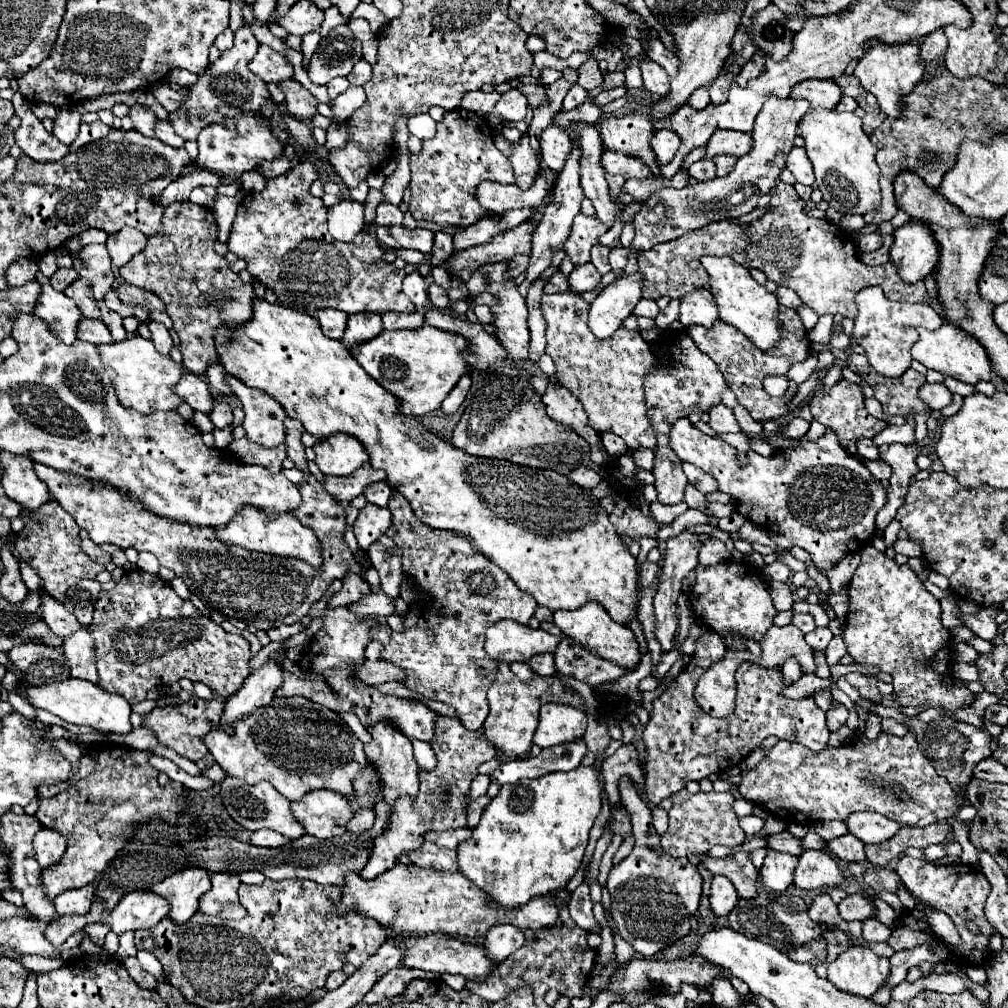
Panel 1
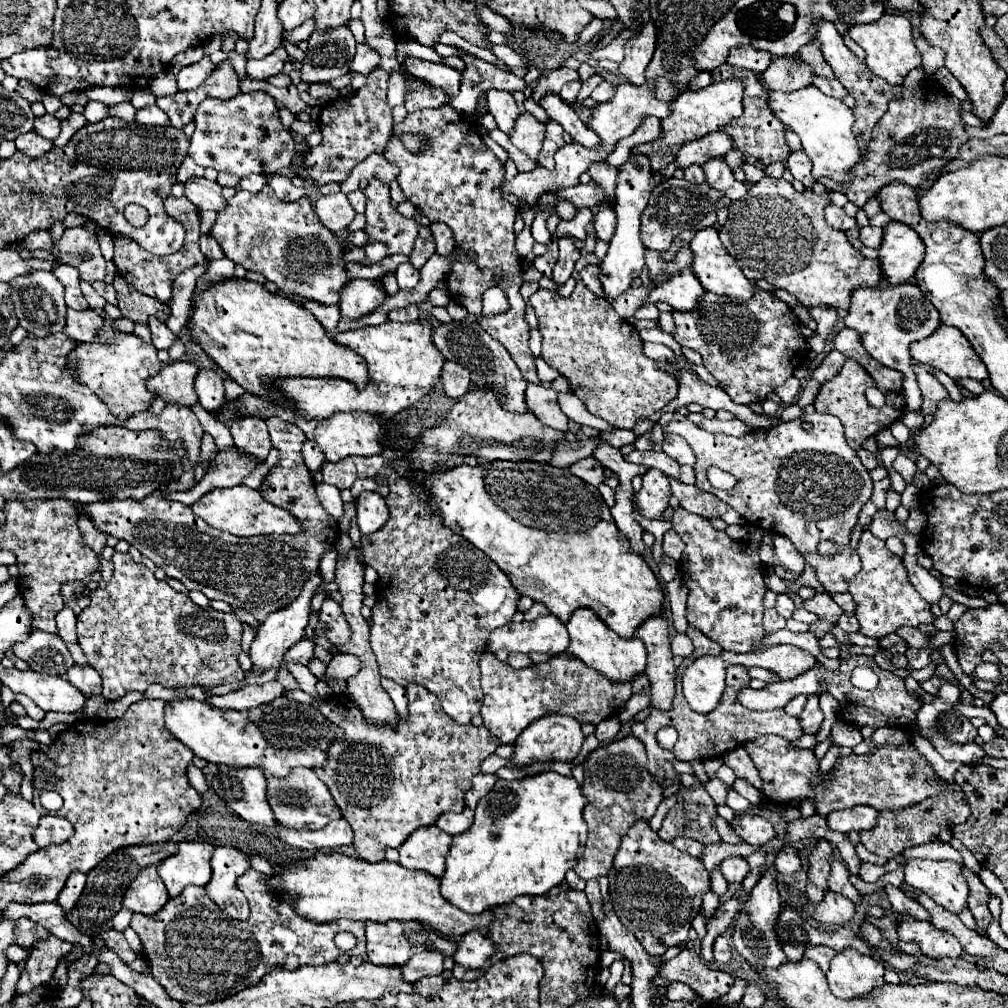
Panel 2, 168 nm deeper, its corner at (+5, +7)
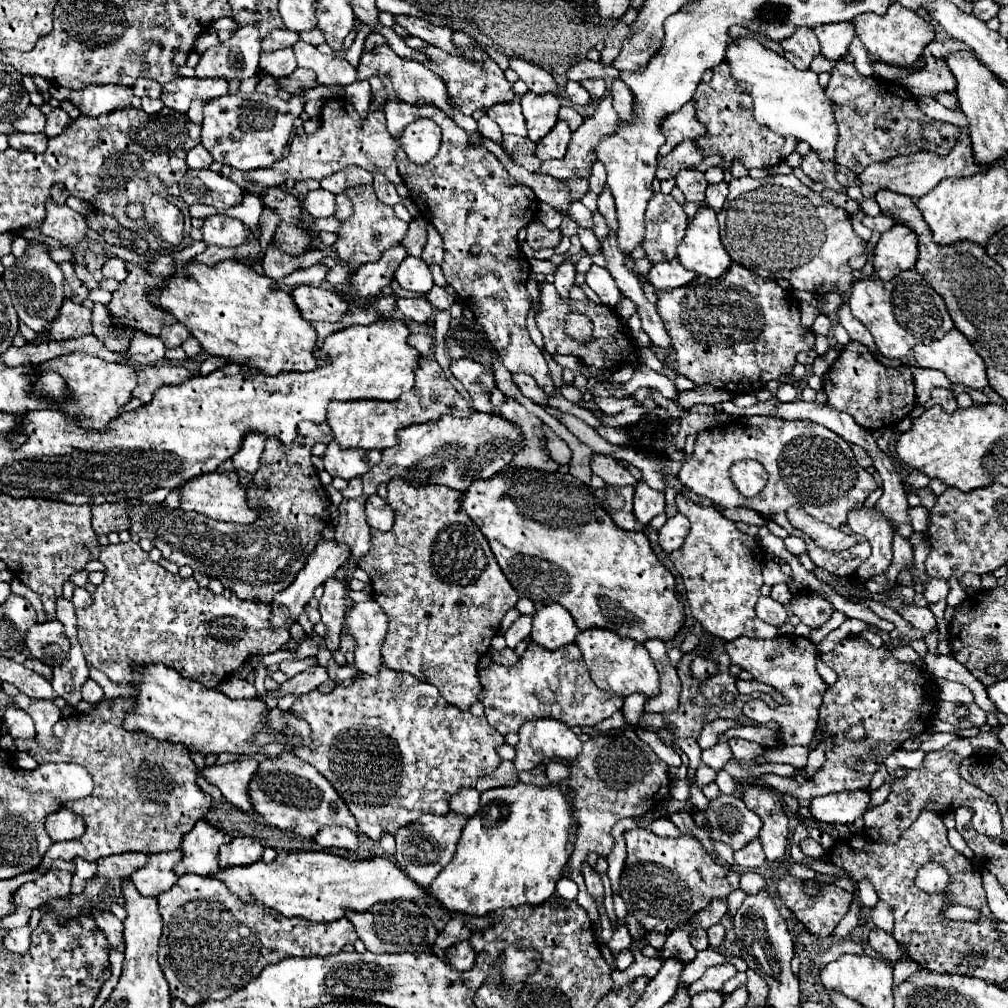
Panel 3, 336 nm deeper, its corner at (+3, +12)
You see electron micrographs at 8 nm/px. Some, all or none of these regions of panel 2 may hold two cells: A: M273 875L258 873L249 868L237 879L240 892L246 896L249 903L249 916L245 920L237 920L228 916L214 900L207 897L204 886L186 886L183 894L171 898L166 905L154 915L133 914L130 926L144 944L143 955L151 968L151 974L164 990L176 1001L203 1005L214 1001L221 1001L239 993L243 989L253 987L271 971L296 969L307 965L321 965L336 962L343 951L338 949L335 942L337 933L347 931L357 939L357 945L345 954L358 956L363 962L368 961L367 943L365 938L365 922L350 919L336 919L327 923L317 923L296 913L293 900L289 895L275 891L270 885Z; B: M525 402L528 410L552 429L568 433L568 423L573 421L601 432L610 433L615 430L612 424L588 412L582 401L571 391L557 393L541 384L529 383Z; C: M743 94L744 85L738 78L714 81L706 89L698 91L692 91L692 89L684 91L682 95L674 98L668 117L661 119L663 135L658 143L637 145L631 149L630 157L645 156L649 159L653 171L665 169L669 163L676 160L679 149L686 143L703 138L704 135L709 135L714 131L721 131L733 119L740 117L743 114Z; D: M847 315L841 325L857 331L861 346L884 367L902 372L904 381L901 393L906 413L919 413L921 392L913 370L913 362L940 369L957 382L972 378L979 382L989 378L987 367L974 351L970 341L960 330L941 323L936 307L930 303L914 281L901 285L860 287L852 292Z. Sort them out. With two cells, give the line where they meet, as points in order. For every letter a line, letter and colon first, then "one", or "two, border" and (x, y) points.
A: one
B: two, border (559, 393), (557, 395), (557, 405), (570, 420)
C: one
D: two, border (941, 323), (929, 335), (914, 341), (909, 346), (910, 358), (913, 361)

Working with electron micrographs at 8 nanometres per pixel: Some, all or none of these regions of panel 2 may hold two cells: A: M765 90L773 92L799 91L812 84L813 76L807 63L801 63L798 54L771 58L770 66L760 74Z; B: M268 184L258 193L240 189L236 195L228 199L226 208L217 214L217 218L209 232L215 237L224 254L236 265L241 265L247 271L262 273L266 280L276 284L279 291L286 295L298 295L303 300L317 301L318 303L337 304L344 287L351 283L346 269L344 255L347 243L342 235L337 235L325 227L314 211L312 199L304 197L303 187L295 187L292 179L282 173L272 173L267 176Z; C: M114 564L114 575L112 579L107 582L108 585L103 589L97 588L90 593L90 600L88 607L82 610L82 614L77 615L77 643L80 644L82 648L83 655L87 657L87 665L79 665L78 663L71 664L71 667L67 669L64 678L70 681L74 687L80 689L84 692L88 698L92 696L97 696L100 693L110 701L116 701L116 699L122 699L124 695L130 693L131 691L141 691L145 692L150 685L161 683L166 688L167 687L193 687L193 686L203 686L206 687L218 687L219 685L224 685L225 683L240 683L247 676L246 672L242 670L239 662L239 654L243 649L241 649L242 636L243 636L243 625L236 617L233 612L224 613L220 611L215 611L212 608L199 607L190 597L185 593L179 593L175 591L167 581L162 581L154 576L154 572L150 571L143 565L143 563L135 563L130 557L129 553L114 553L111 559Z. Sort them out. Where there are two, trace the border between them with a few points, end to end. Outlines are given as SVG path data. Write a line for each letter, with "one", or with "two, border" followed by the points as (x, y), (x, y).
A: one
B: two, border (268, 184), (273, 192), (282, 200), (291, 201), (303, 197)
C: two, border (88, 664), (95, 669), (100, 677), (101, 692)

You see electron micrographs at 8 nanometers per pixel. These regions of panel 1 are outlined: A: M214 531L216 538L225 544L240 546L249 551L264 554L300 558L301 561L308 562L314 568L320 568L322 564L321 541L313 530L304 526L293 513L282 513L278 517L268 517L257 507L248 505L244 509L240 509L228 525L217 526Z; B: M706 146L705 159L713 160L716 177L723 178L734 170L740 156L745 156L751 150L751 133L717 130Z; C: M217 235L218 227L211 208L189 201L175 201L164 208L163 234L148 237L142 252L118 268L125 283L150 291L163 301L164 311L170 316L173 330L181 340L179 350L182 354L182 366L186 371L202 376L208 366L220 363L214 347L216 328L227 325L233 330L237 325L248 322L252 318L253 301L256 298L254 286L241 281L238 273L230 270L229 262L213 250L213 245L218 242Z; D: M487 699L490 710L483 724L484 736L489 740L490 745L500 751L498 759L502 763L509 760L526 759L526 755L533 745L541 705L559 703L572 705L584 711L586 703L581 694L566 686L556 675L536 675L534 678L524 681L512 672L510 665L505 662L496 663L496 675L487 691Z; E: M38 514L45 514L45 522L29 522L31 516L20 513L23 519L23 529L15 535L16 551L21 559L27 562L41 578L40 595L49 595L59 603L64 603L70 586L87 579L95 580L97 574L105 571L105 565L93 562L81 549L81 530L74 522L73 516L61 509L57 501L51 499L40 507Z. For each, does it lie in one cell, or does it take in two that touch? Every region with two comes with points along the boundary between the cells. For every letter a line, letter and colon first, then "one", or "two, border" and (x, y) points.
A: one
B: two, border (712, 159), (719, 154), (732, 155), (737, 159)
C: one
D: one
E: one

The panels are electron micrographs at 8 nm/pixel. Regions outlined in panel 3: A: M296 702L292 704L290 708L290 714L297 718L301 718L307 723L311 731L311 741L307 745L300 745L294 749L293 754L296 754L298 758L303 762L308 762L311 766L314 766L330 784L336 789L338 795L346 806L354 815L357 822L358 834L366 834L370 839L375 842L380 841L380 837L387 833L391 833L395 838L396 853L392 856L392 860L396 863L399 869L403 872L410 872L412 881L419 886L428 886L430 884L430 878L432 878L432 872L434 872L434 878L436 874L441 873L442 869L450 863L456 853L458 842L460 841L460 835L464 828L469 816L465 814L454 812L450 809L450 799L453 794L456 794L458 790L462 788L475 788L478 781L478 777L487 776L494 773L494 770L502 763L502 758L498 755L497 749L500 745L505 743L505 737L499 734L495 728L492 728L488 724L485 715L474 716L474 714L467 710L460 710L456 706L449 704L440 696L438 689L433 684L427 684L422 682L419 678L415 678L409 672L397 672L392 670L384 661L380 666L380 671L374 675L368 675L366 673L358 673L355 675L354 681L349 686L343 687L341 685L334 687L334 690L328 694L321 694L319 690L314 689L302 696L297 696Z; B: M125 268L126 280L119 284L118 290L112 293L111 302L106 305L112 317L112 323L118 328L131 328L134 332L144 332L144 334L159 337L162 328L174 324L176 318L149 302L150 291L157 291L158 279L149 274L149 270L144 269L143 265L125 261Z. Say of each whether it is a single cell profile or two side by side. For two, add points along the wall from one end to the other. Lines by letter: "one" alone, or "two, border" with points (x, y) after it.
A: two, border (450, 811), (444, 814), (423, 813), (392, 834)
B: one

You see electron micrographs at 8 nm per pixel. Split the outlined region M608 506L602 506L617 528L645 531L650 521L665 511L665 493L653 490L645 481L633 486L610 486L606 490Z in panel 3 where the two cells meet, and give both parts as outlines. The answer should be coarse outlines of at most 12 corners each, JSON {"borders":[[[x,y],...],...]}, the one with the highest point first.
{"borders":[[[645,481],[635,486],[635,521],[648,527],[665,511],[665,493]],[[610,486],[602,506],[617,528],[645,531],[633,514],[633,486]]]}

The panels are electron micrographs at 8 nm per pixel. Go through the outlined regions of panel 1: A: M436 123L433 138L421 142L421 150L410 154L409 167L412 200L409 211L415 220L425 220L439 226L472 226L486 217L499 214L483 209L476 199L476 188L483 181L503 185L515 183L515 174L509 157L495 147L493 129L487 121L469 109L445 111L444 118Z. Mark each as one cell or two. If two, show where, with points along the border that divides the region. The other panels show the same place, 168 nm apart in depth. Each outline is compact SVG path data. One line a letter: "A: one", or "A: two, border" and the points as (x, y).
A: one

